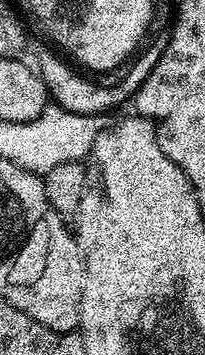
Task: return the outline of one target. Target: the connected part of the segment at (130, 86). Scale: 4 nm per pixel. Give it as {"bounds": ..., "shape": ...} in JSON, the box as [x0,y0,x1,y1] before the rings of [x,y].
{"bounds":[36,40,165,117],"shape":[[[160,40],[154,42],[148,50],[145,48],[143,52],[123,70],[123,73],[125,72],[124,77],[118,78],[117,81],[110,82],[109,85],[103,85],[103,83],[100,82],[103,80],[93,79],[91,76],[85,75],[79,68],[69,64],[55,48],[49,47],[47,44],[43,49],[36,49],[36,61],[40,61],[40,69],[44,69],[44,78],[40,81],[43,83],[49,98],[51,98],[55,104],[62,106],[63,109],[71,113],[86,115],[87,117],[98,117],[108,115],[111,109],[118,108],[127,97],[128,100],[135,98],[136,93],[140,90],[140,84],[147,79],[150,71],[154,71],[154,67],[158,63],[161,53],[164,51],[164,46],[165,42]]]}

